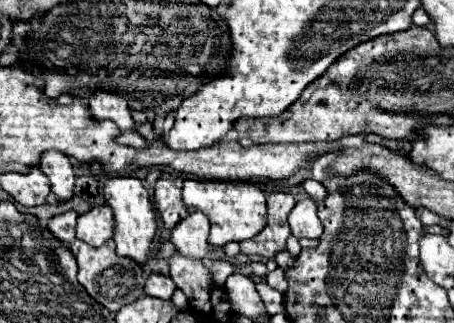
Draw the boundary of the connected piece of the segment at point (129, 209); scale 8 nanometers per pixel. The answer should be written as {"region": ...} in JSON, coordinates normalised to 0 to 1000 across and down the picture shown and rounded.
{"region":[[[242,545],[233,576],[229,576],[229,613],[251,650],[251,731],[247,743],[256,749],[256,786],[260,793],[282,793],[308,817],[322,811],[330,749],[344,718],[344,681],[339,681],[339,650],[330,632],[330,607],[313,563],[304,551],[286,545]]]}

